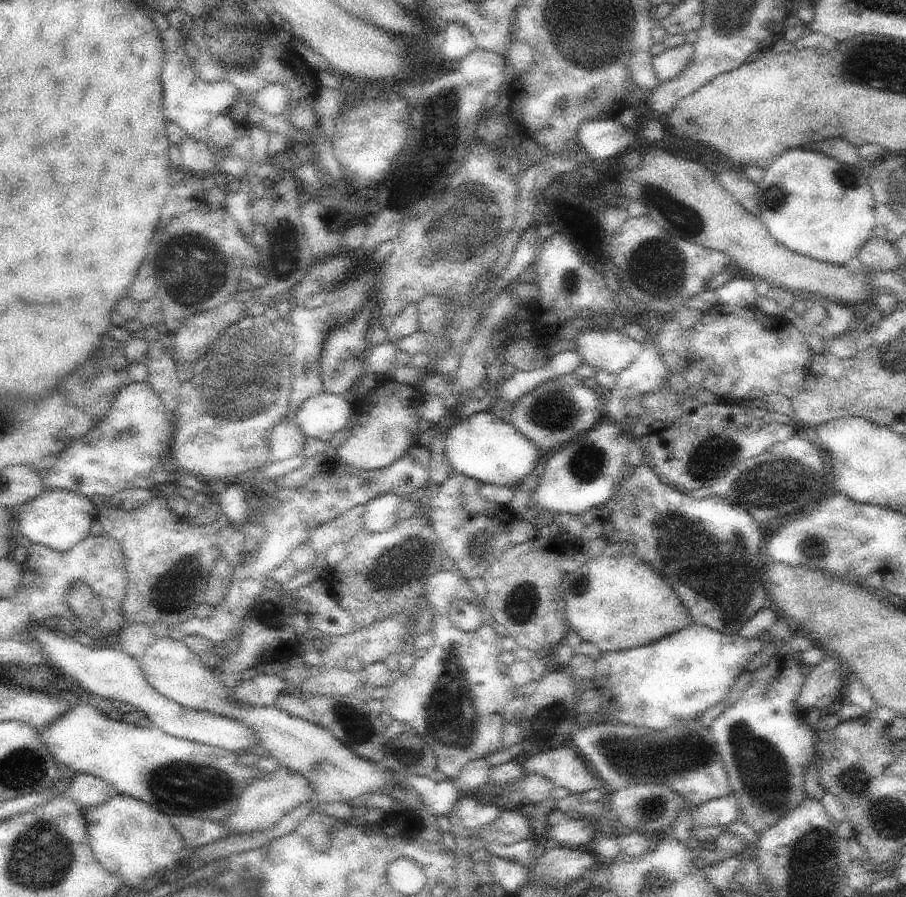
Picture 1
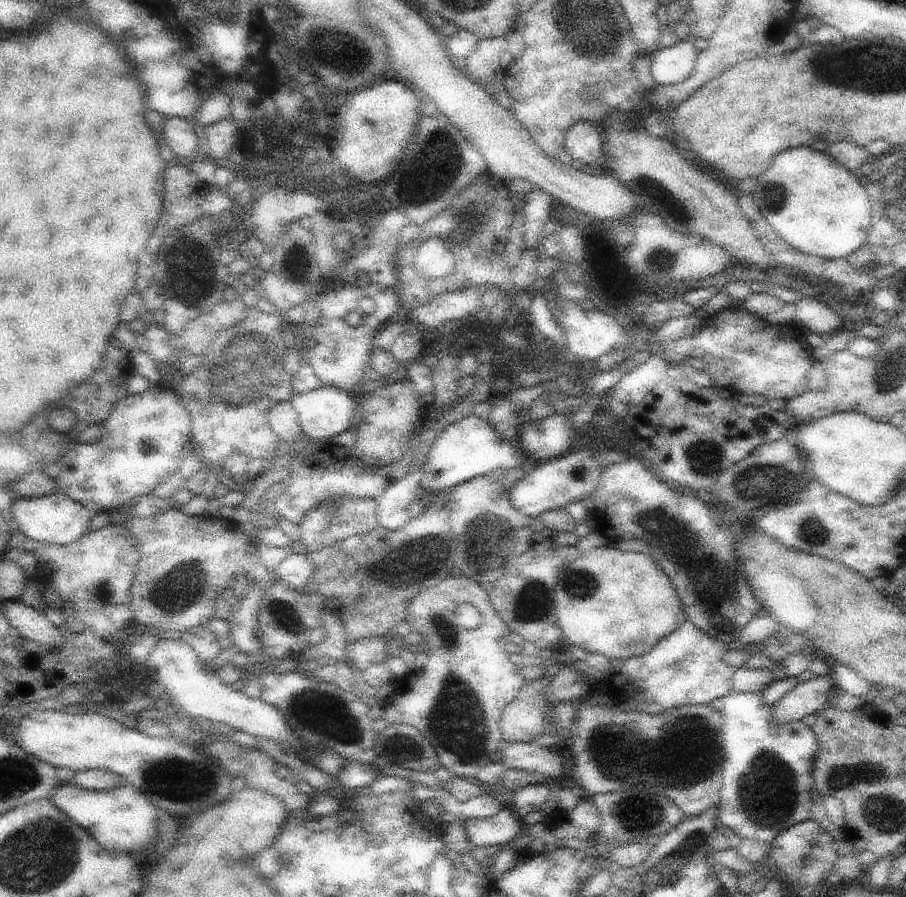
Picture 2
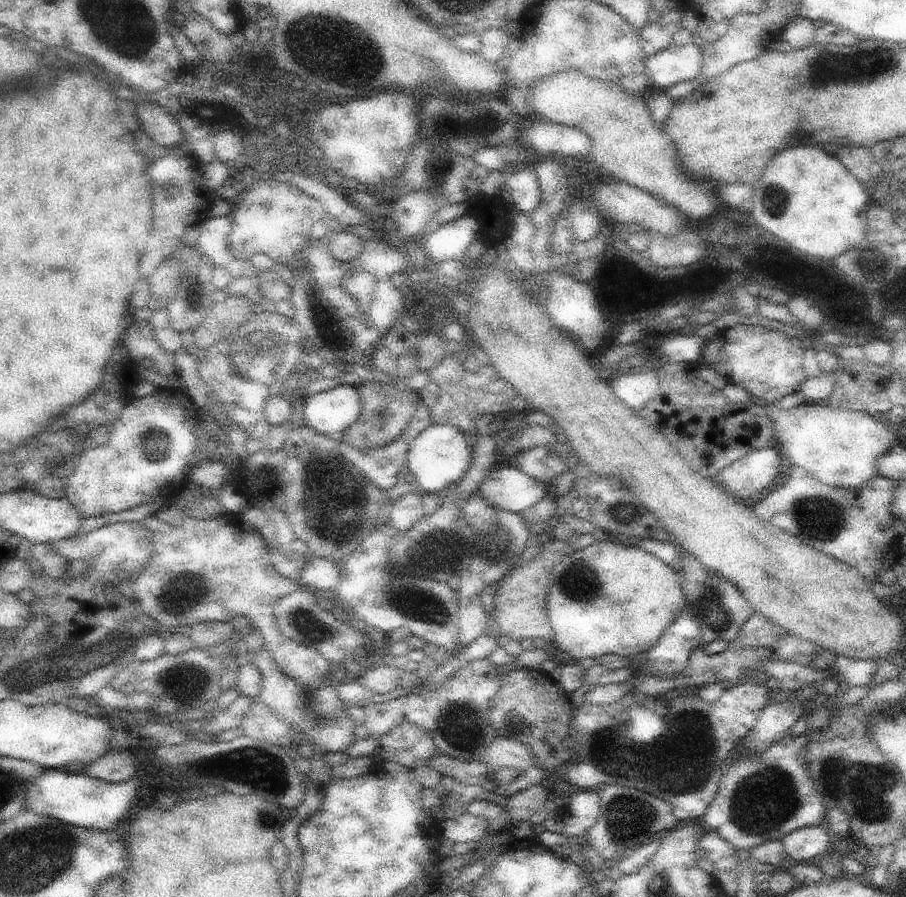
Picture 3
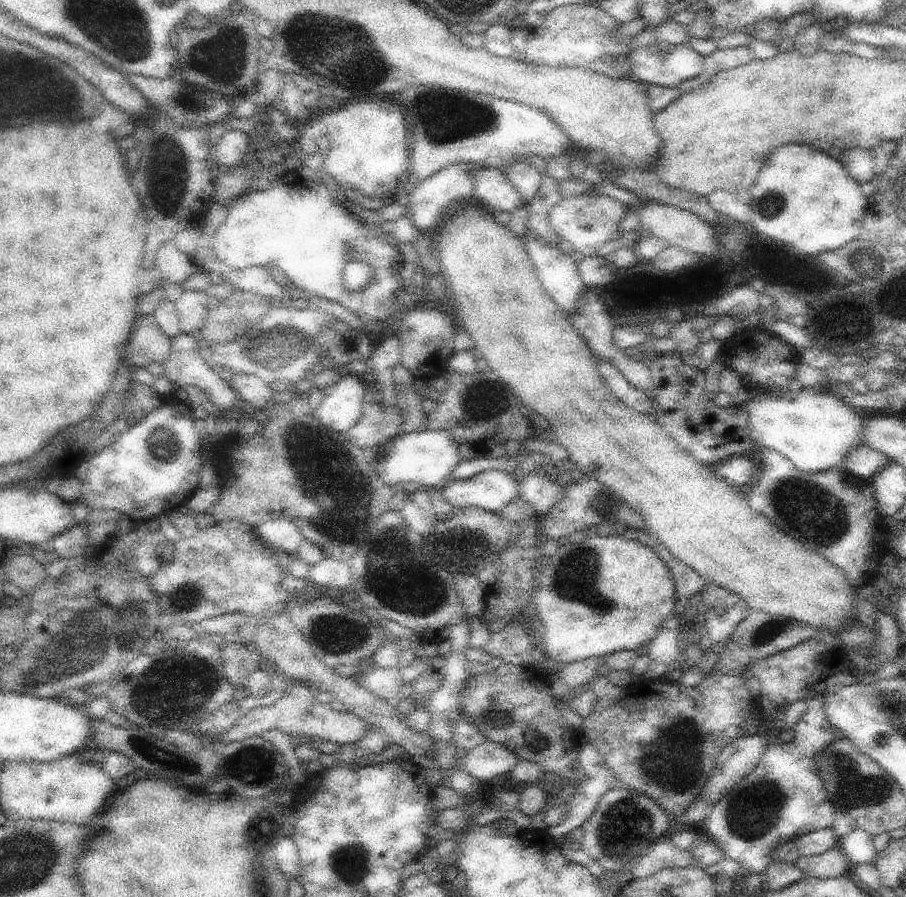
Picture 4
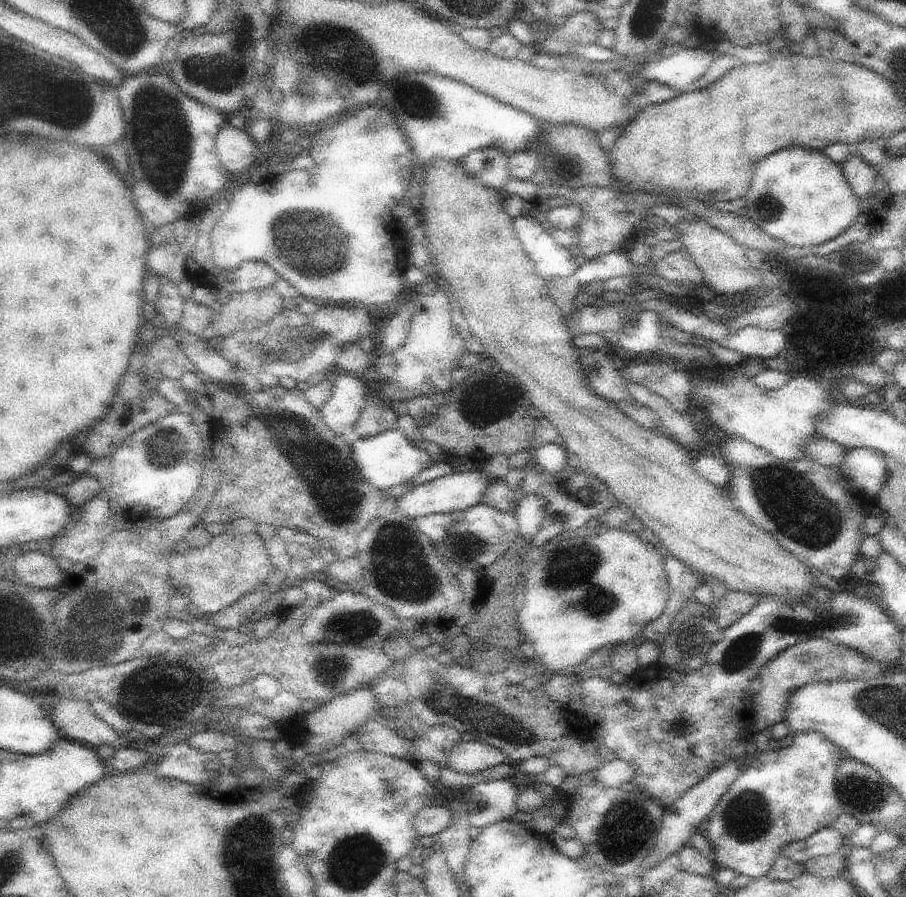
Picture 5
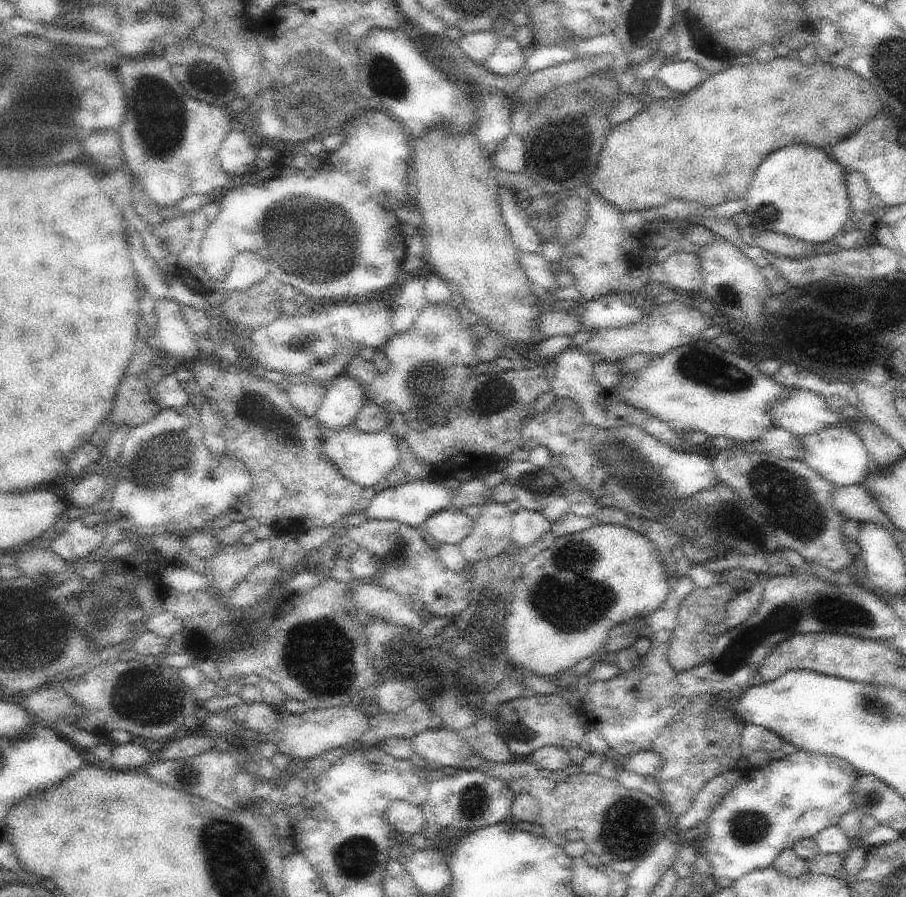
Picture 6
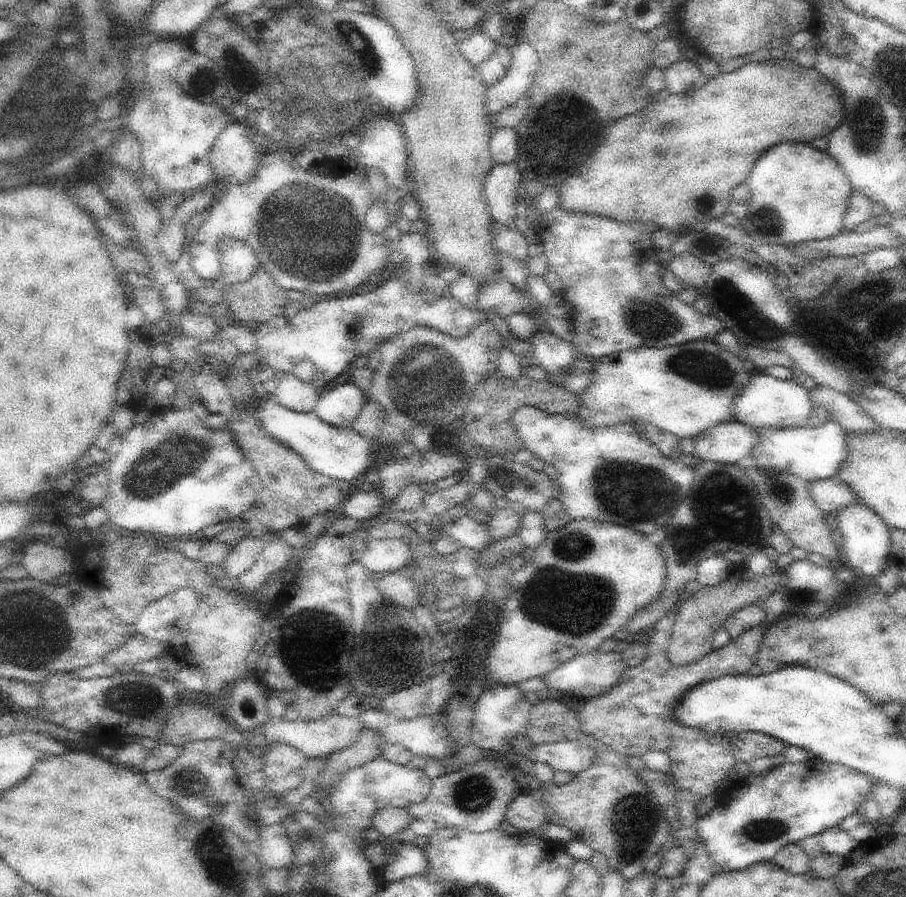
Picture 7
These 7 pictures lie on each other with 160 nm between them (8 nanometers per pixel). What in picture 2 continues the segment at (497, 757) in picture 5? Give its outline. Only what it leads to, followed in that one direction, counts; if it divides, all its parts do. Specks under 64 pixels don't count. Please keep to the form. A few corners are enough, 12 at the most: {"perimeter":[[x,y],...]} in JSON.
{"perimeter":[[535,741],[502,744],[508,769],[544,773],[558,782],[564,758]]}

